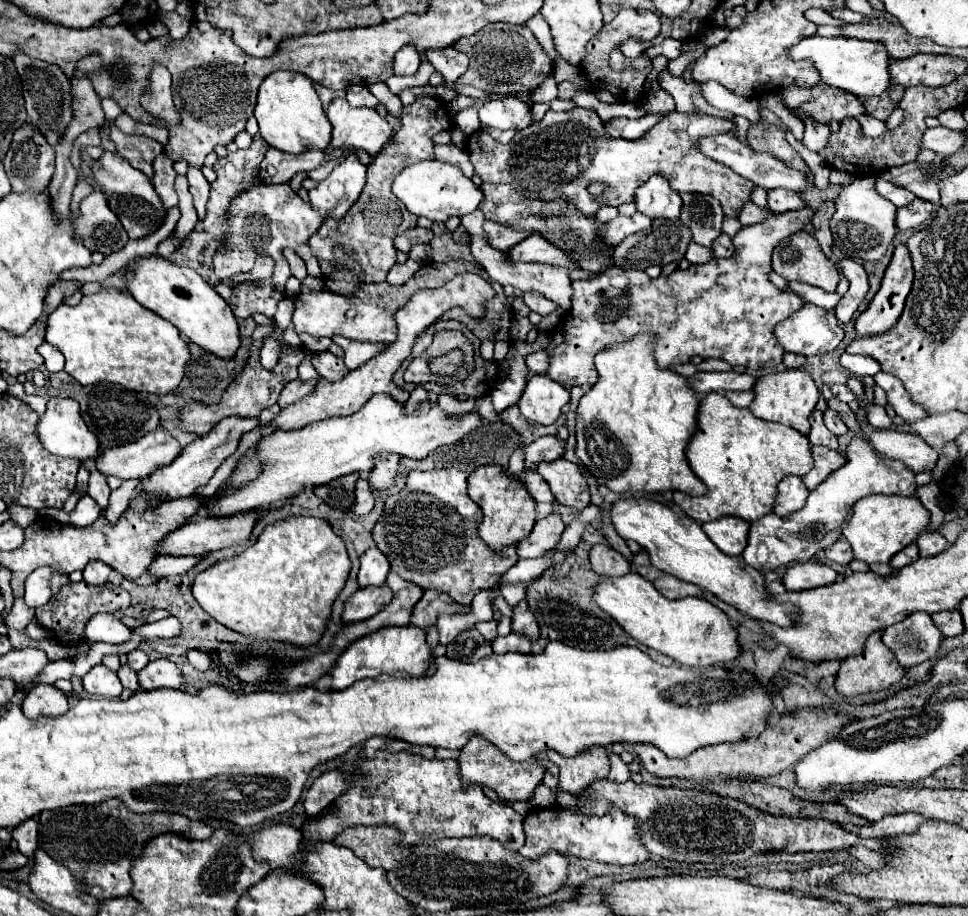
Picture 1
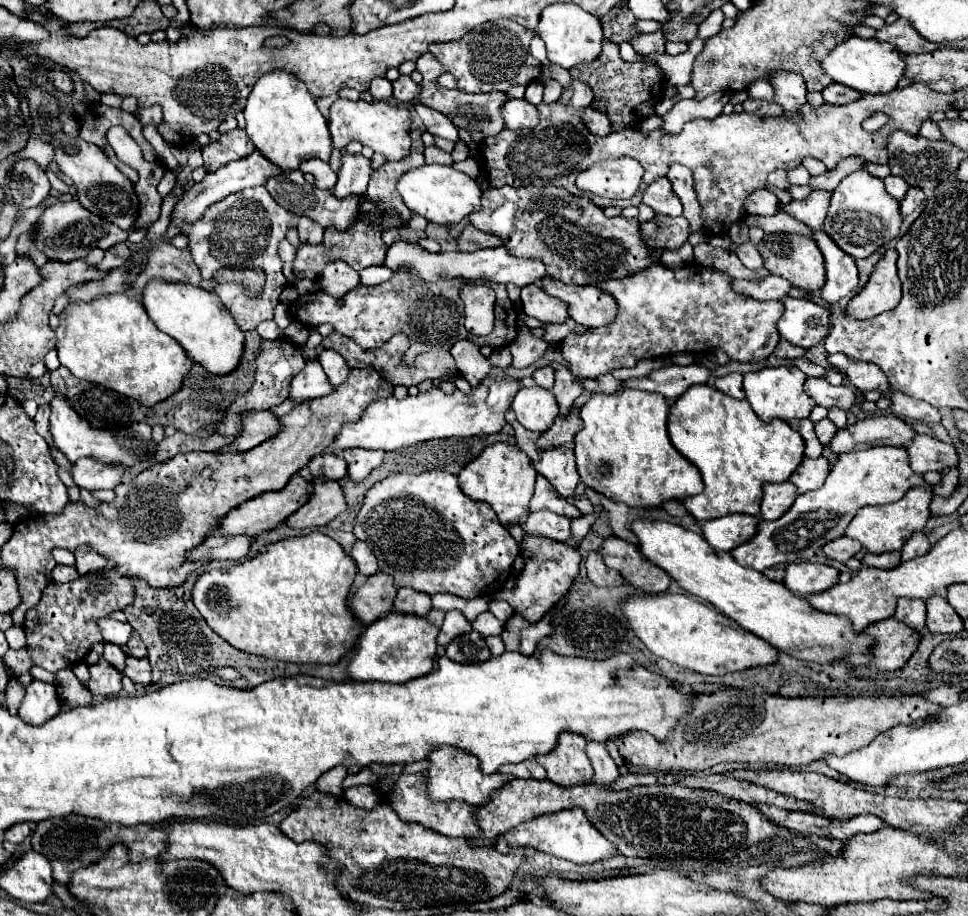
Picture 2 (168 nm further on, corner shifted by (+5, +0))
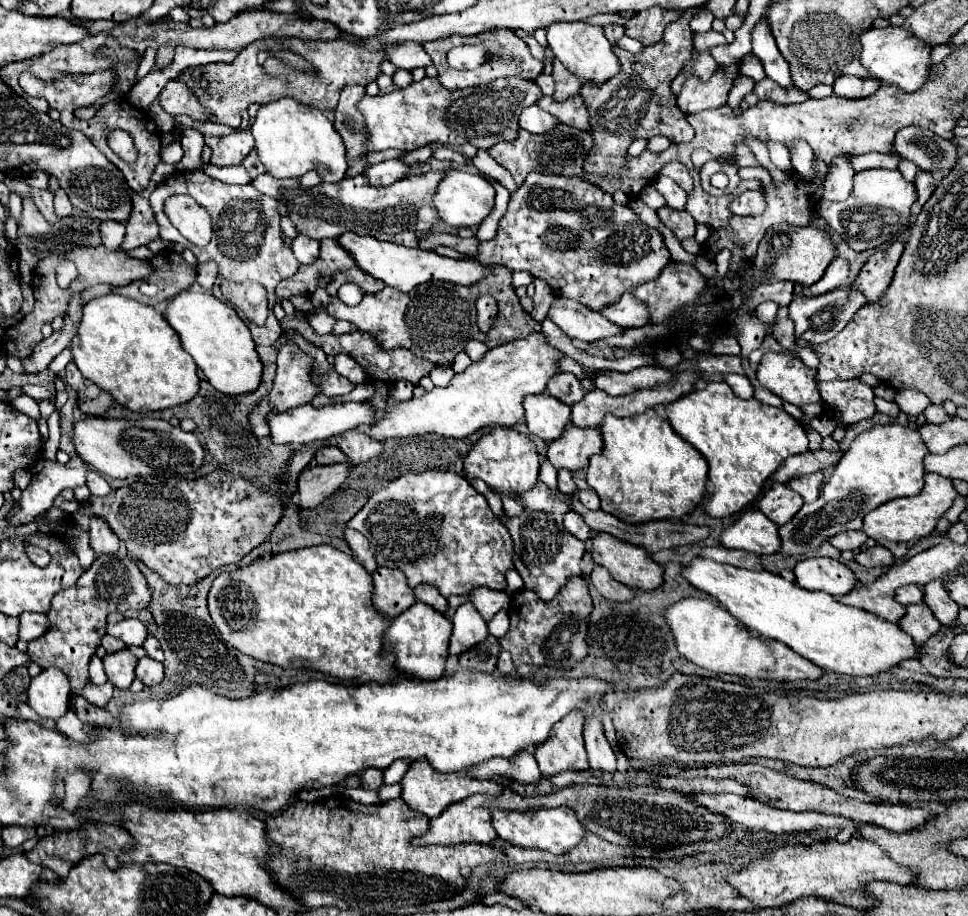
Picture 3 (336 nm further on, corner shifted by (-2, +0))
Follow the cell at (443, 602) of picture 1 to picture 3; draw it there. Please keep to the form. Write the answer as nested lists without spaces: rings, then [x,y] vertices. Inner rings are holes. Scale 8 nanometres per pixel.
[[[475,588],[469,592],[469,602],[477,608],[485,622],[489,622],[499,610],[509,608],[511,598],[505,592],[489,590],[489,588]]]

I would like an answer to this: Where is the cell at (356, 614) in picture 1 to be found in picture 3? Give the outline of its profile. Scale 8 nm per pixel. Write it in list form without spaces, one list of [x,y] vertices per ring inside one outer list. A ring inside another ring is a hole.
[[[377,568],[373,572],[373,606],[387,620],[393,620],[415,602],[415,594],[407,586],[403,572],[391,568]]]

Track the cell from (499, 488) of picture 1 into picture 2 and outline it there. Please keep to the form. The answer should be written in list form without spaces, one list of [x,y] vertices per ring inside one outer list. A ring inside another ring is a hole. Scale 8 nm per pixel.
[[[494,442],[486,446],[480,456],[468,462],[458,474],[458,484],[462,492],[472,500],[488,502],[504,526],[518,524],[520,518],[528,512],[528,502],[534,492],[534,480],[536,470],[532,466],[532,460],[518,446],[506,442]]]

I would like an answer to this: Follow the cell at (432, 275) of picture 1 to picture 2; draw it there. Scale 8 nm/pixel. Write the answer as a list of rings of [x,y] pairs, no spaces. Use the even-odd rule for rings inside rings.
[[[396,272],[390,280],[378,286],[356,286],[346,294],[346,302],[338,306],[336,298],[326,292],[314,292],[300,296],[294,304],[290,304],[292,316],[308,328],[316,328],[320,324],[332,324],[336,332],[352,338],[364,349],[380,348],[394,334],[406,334],[410,338],[410,354],[418,356],[422,352],[446,350],[456,340],[470,340],[474,344],[488,344],[490,348],[508,346],[516,338],[516,310],[506,294],[506,286],[490,284],[496,292],[496,326],[488,336],[472,336],[464,328],[464,304],[460,300],[462,280],[438,280],[428,284],[418,276]]]

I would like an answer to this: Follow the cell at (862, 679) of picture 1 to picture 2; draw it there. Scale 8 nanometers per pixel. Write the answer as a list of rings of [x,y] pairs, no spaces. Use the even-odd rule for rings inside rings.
[[[890,616],[882,622],[876,622],[864,630],[866,634],[876,638],[874,650],[872,650],[872,662],[870,666],[878,670],[898,670],[902,668],[908,658],[916,652],[918,642],[922,638],[920,632],[910,628],[908,624],[896,620],[896,616]]]

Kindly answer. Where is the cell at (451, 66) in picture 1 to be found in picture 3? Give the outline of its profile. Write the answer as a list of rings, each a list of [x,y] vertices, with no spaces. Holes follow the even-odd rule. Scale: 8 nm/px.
[[[425,76],[421,82],[413,82],[411,86],[403,90],[393,90],[389,94],[379,94],[379,96],[365,96],[357,104],[357,108],[365,116],[365,124],[367,124],[367,144],[365,146],[369,152],[387,150],[387,148],[411,152],[431,142],[441,142],[441,144],[451,144],[451,146],[461,146],[469,142],[475,148],[491,148],[497,142],[513,140],[517,136],[517,130],[519,130],[517,120],[519,120],[521,108],[535,104],[537,98],[541,96],[543,94],[535,82],[523,80],[519,76],[495,80],[489,86],[475,86],[467,90],[455,90],[455,92],[449,92],[447,88],[443,88],[437,78]]]

